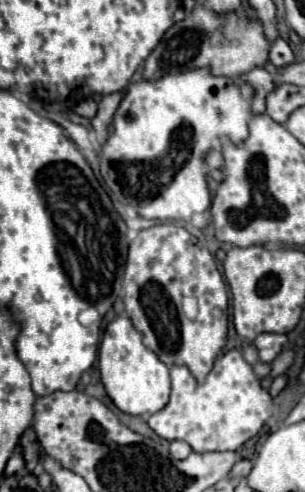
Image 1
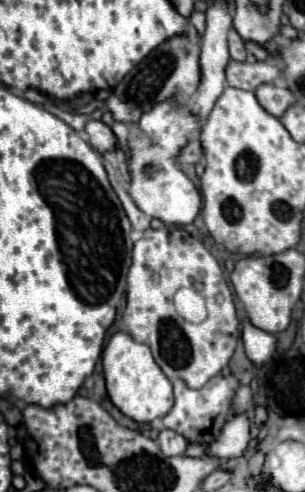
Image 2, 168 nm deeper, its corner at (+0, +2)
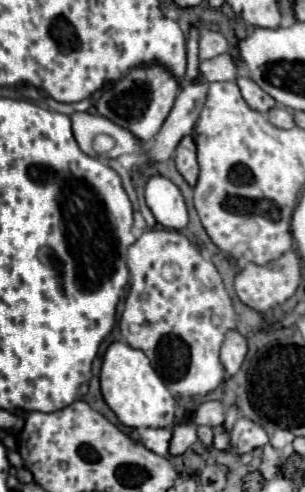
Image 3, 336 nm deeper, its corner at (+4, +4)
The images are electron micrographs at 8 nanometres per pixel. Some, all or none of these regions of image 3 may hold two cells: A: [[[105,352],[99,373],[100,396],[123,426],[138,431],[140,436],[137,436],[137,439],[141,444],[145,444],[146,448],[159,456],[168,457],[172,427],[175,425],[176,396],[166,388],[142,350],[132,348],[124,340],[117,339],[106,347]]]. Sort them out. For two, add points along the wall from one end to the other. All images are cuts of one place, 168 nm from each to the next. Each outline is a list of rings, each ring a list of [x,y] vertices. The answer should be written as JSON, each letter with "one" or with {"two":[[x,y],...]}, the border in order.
{"A":{"two":[[171,427],[145,427],[137,430]]}}

